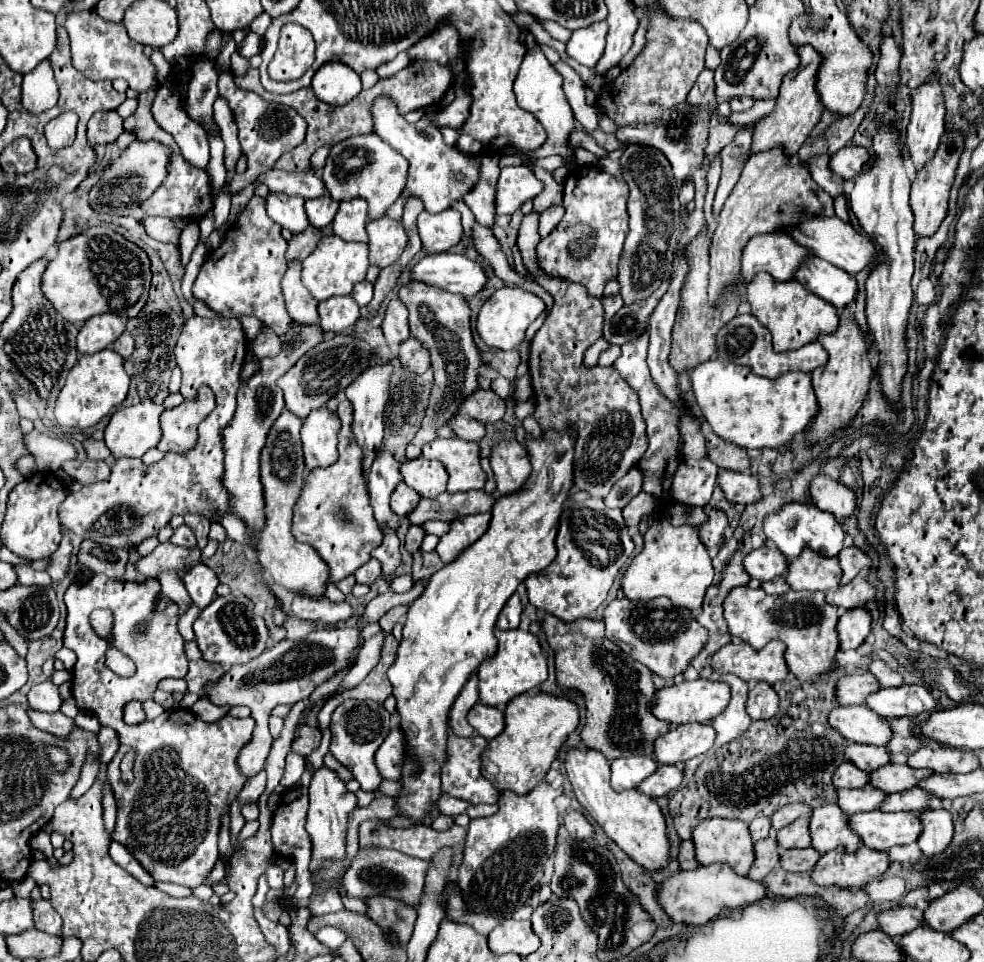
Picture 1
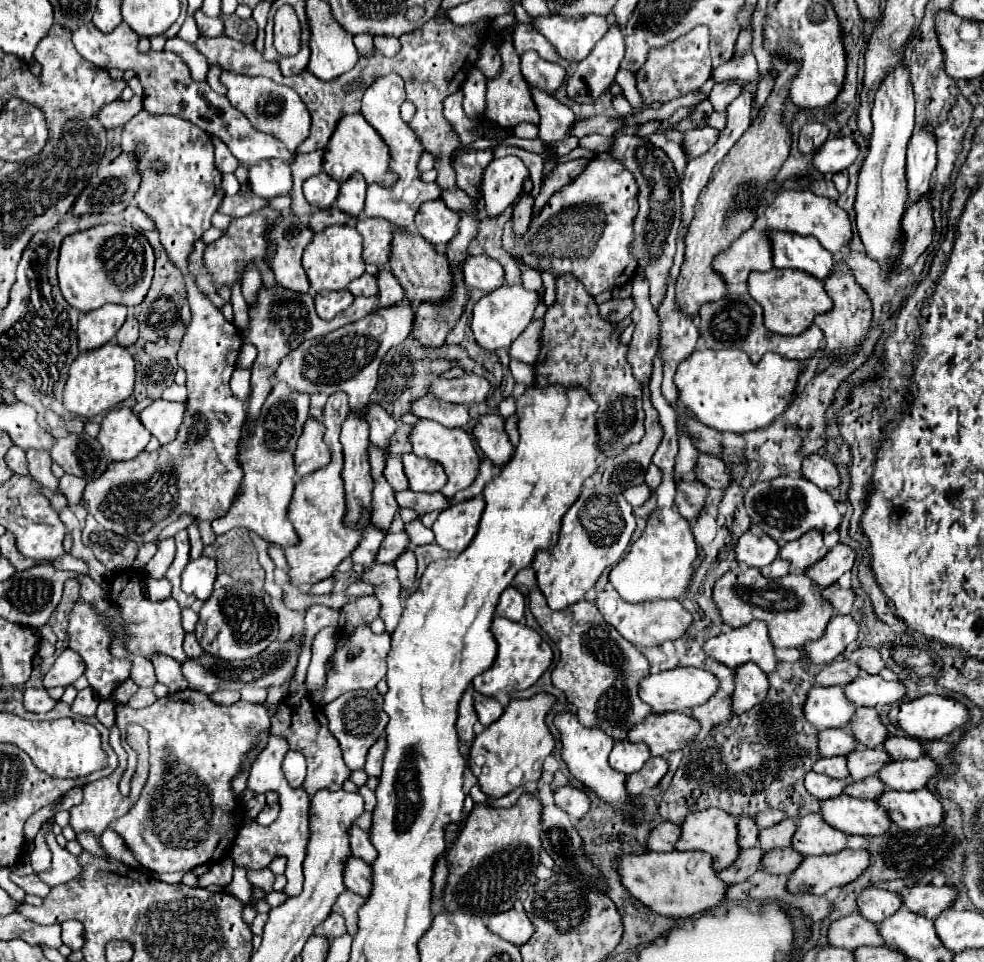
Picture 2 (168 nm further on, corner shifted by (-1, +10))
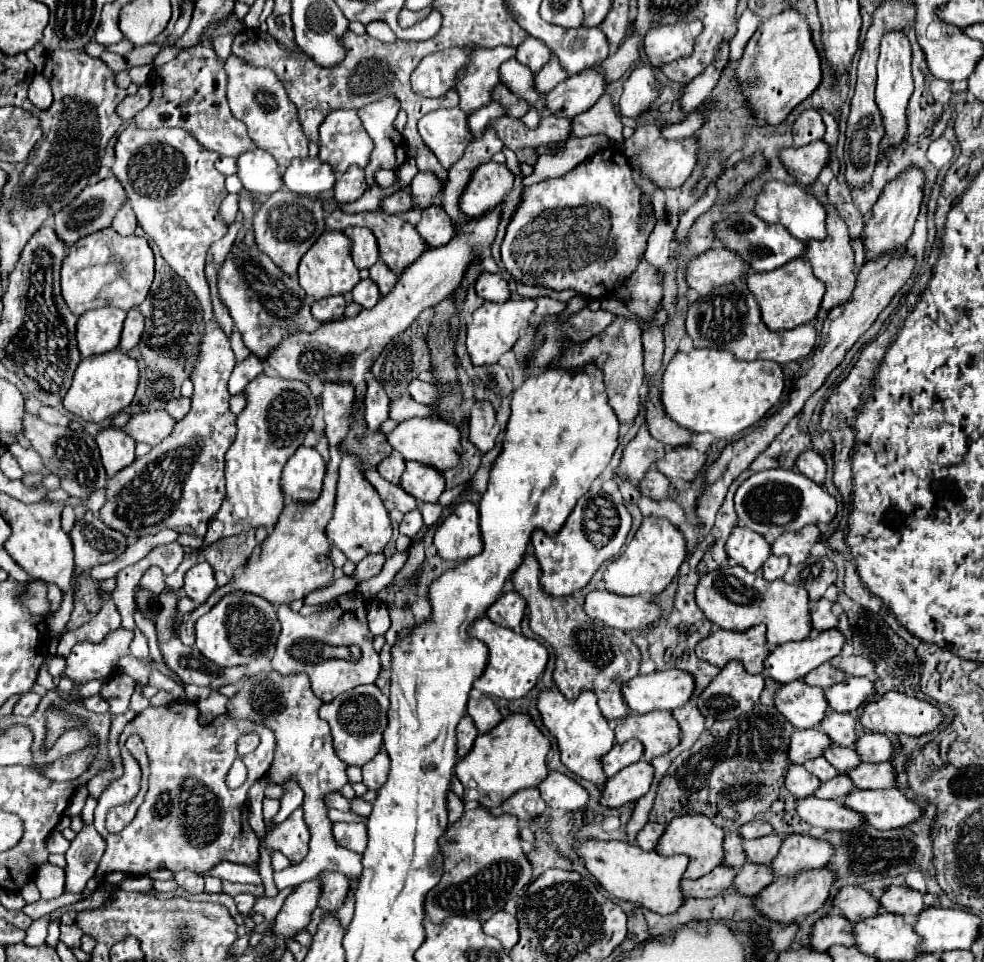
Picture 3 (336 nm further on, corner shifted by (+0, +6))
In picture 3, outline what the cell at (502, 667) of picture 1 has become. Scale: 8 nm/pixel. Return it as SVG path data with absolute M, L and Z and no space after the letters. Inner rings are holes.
M480 617L478 621L474 621L470 627L470 633L478 637L482 643L486 643L490 651L486 671L474 683L474 689L478 689L480 693L502 697L502 699L520 699L542 677L548 663L548 649L536 639L528 639L522 633L514 633L512 629L496 625L488 617Z

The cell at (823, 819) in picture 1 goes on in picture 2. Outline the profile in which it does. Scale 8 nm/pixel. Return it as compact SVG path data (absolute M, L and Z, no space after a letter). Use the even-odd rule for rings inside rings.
M819 813L805 815L801 823L797 823L797 831L791 841L793 849L801 857L809 855L829 855L847 847L847 835L831 829Z

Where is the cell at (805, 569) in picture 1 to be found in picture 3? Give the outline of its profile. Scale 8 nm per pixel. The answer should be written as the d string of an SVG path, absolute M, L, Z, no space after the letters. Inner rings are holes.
M806 525L798 533L782 533L774 543L772 543L772 553L774 555L788 555L790 565L800 565L806 561L810 555L810 549L814 543L818 543L822 537L820 529L816 525Z

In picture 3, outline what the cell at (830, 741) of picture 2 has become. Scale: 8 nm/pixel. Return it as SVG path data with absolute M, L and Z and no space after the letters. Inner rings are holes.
M806 729L792 733L790 739L790 751L788 757L792 763L806 763L814 757L822 757L822 753L832 745L830 737L822 733L820 729Z

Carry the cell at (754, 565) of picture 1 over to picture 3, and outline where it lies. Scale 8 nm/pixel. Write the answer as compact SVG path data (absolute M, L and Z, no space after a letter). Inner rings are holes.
M736 527L728 537L726 553L734 563L746 567L748 571L758 571L770 557L770 543L758 533Z

